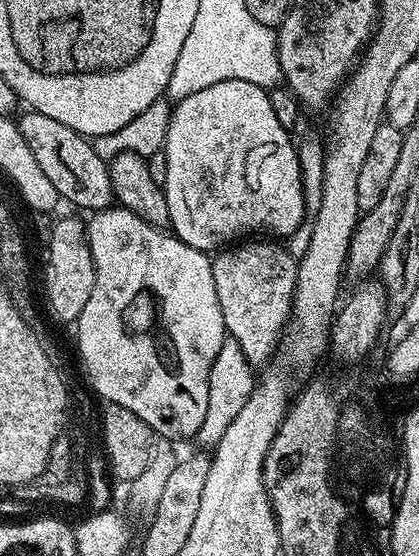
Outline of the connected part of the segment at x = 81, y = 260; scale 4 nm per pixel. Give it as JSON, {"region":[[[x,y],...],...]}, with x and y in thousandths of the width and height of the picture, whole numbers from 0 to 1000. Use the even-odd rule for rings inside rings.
{"region":[[[150,392],[119,408],[119,428],[107,448],[112,480],[98,486],[98,522],[112,527],[112,550],[141,579],[177,581],[212,547],[227,509],[227,469],[208,437],[200,394]]]}

